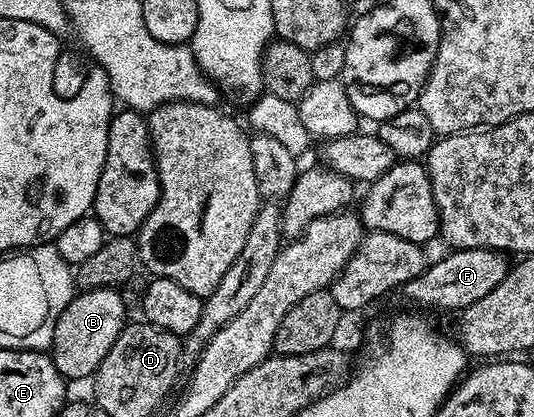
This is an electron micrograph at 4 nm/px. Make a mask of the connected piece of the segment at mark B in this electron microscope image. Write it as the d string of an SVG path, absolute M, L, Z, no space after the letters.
M112 286L81 290L74 293L73 299L63 308L55 324L51 357L55 368L62 378L85 378L96 374L103 356L111 352L111 344L120 336L127 325L125 302L121 299L122 291Z

